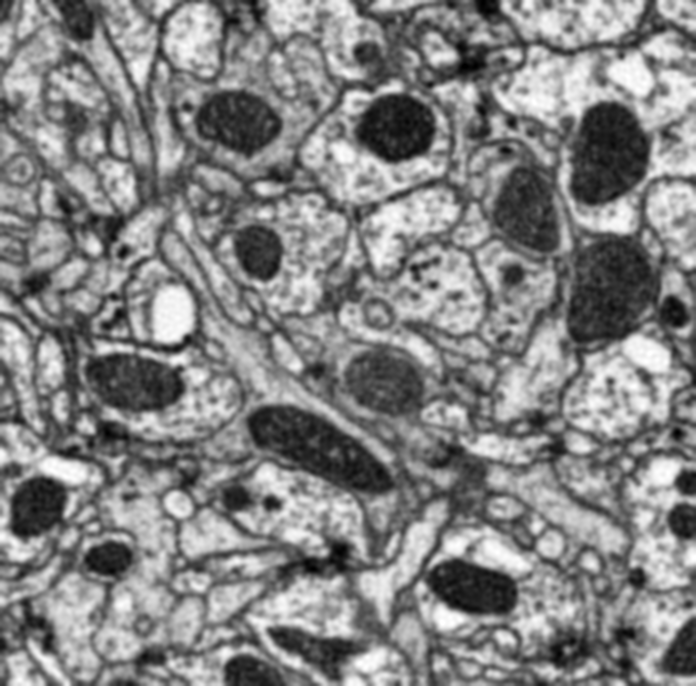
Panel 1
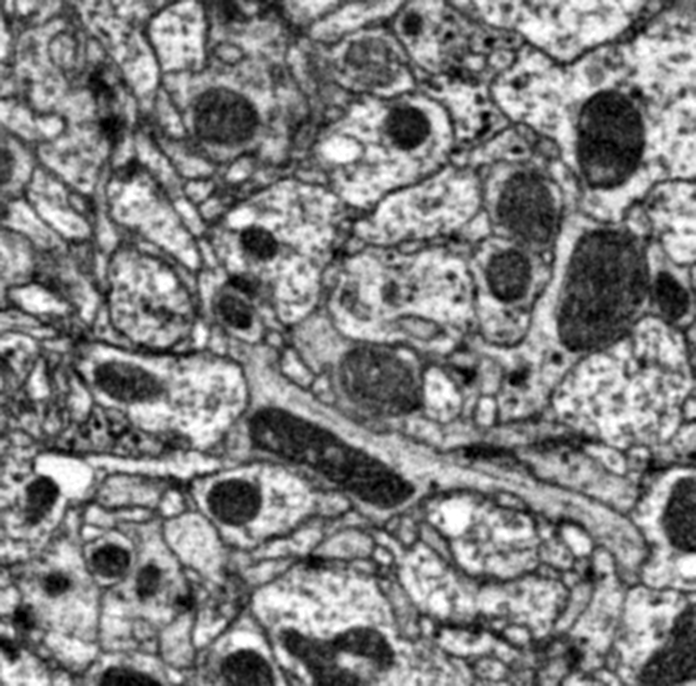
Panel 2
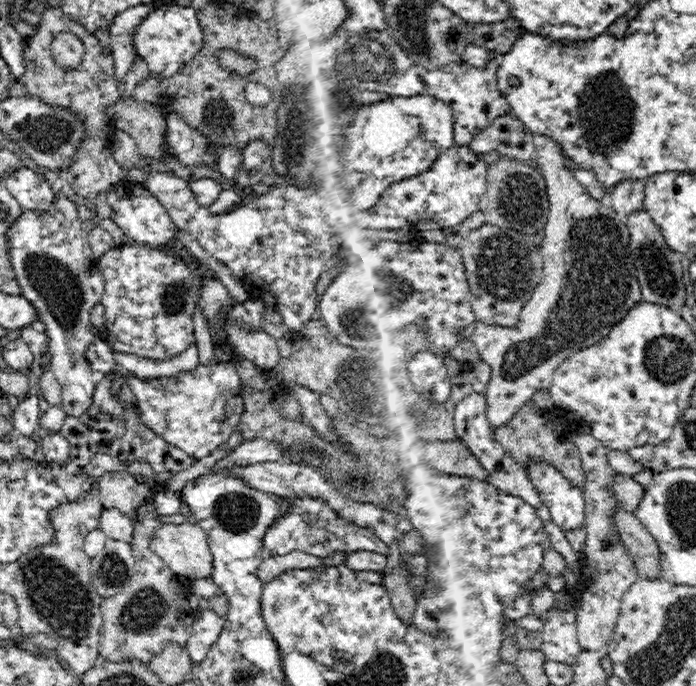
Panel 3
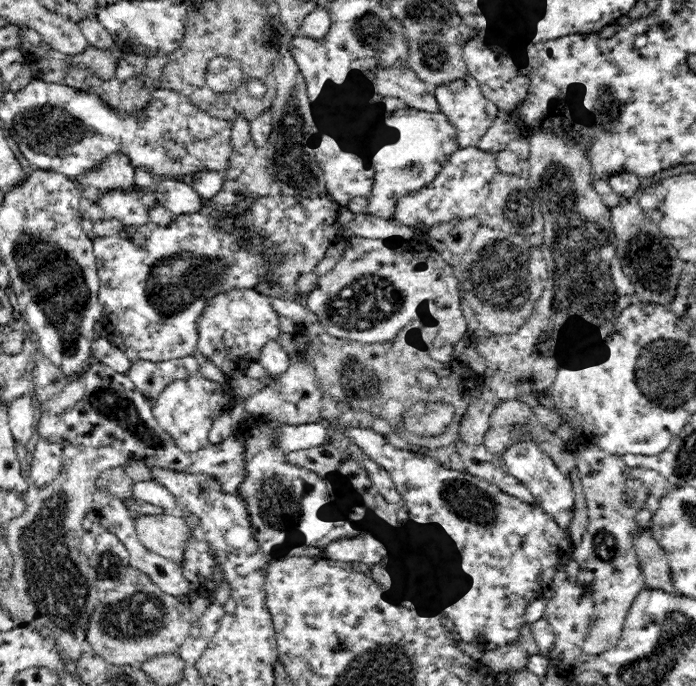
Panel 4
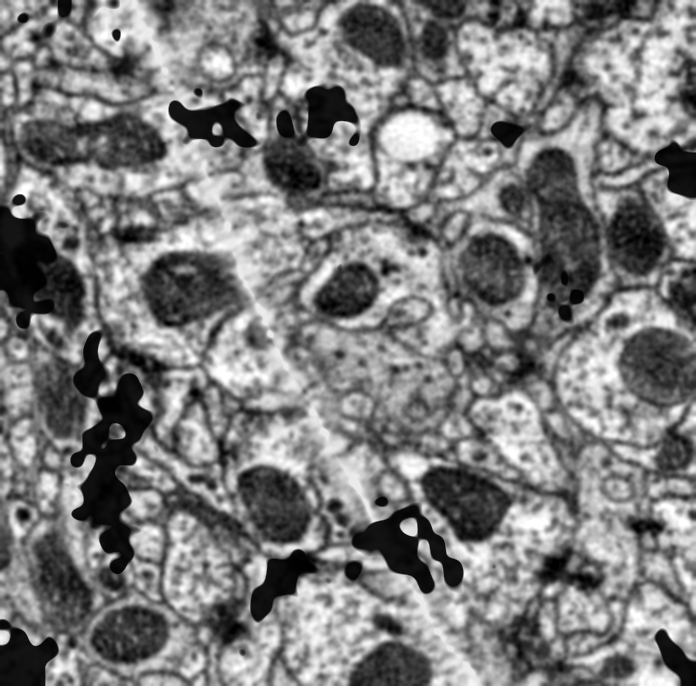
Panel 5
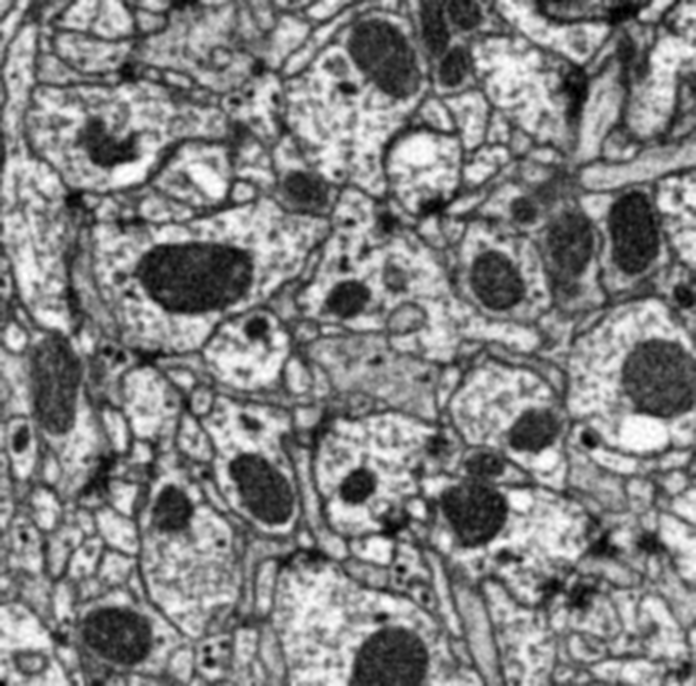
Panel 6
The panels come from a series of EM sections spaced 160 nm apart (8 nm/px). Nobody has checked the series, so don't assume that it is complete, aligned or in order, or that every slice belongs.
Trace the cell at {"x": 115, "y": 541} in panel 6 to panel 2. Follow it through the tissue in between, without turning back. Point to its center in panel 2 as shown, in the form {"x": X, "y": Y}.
{"x": 197, "y": 542}

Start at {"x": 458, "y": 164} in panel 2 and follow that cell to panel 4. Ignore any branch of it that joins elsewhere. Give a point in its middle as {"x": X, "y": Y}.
{"x": 462, "y": 102}

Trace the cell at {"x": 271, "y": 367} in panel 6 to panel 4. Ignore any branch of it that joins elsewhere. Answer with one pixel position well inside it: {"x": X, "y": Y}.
{"x": 236, "y": 325}

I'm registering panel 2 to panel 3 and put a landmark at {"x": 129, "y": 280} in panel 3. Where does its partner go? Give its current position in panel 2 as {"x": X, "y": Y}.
{"x": 127, "y": 273}

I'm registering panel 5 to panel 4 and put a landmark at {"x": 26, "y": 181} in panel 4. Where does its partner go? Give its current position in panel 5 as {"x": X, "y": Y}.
{"x": 31, "y": 190}

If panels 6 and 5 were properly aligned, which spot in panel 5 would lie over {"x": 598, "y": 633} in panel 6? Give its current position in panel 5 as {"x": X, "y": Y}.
{"x": 593, "y": 624}

